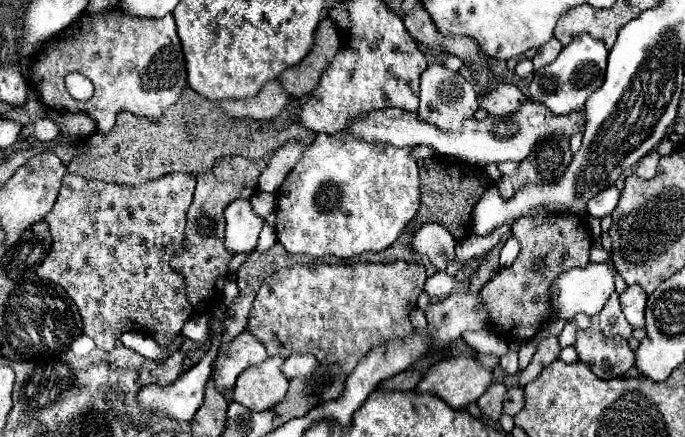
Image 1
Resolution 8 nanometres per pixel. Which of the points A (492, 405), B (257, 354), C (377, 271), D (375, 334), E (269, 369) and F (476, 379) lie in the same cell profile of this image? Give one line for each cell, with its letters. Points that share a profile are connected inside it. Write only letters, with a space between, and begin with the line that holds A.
A
B
C D
E
F

